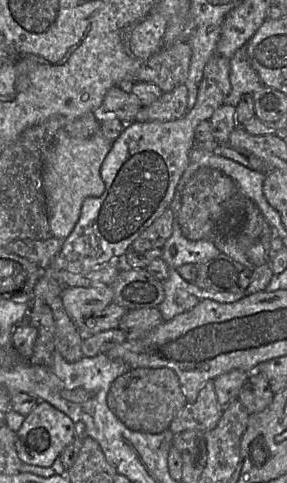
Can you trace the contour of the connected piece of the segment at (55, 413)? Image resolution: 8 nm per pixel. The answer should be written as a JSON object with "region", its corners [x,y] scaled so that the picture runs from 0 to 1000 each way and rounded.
{"region":[[[139,828],[87,863],[70,888],[56,894],[63,903],[56,915],[59,942],[84,959],[171,967],[223,928],[251,915],[272,892],[268,878],[240,861],[174,834]]]}

